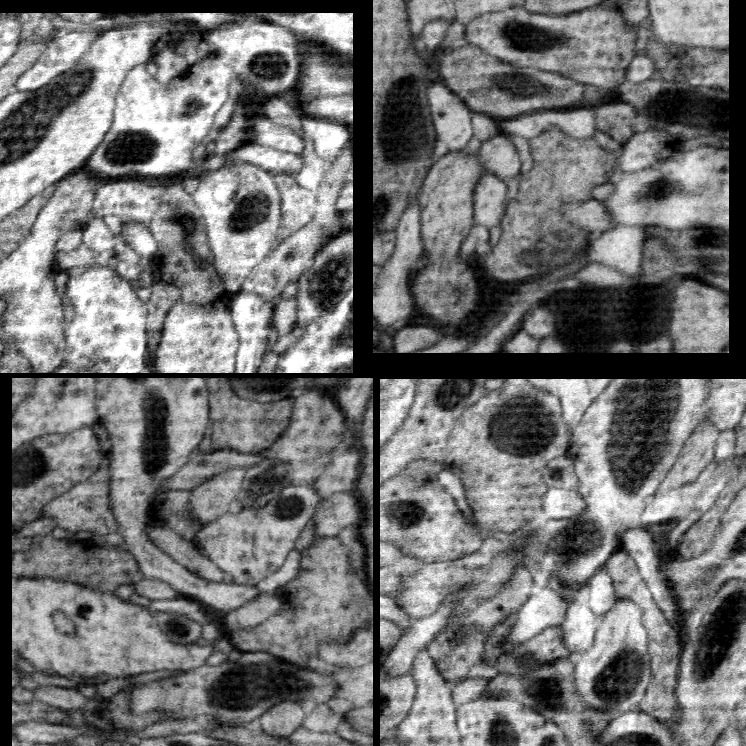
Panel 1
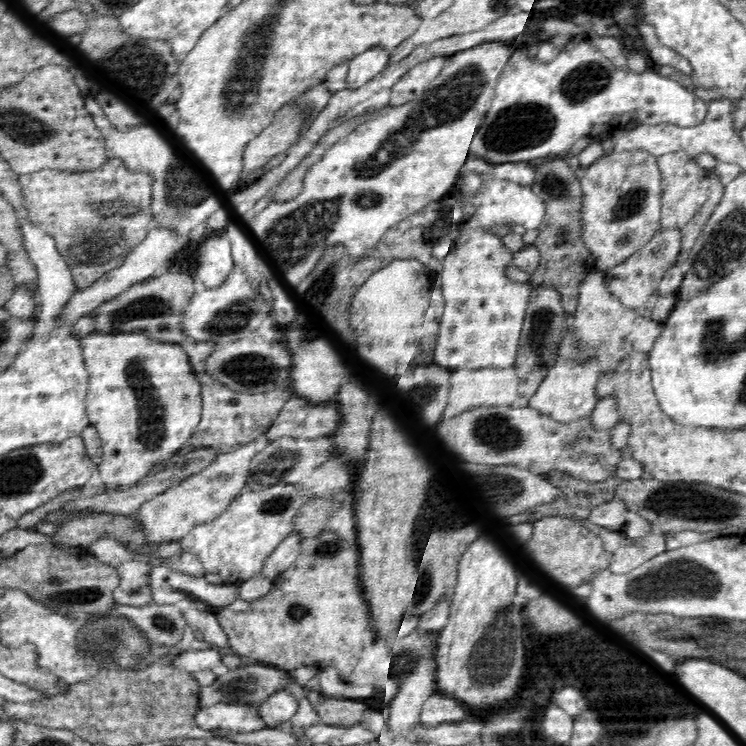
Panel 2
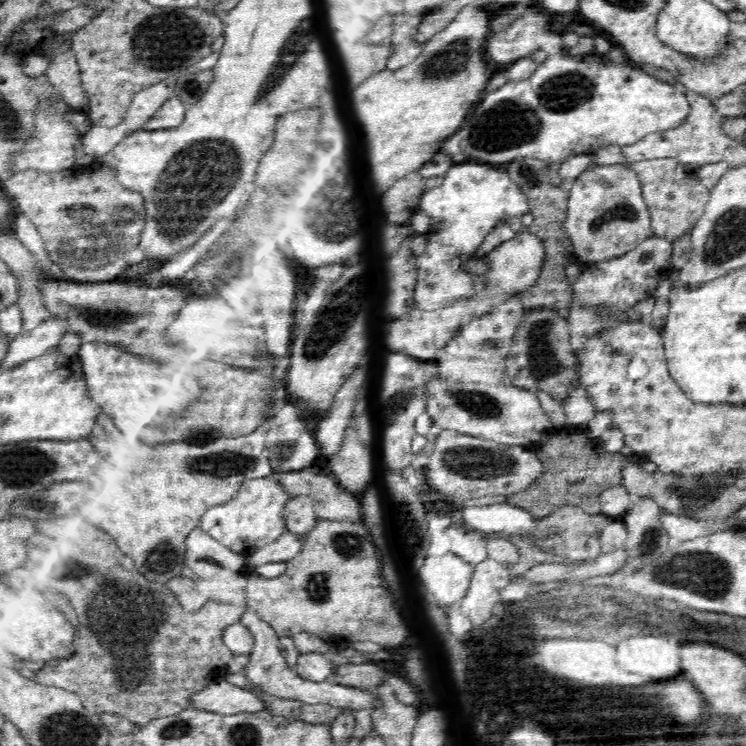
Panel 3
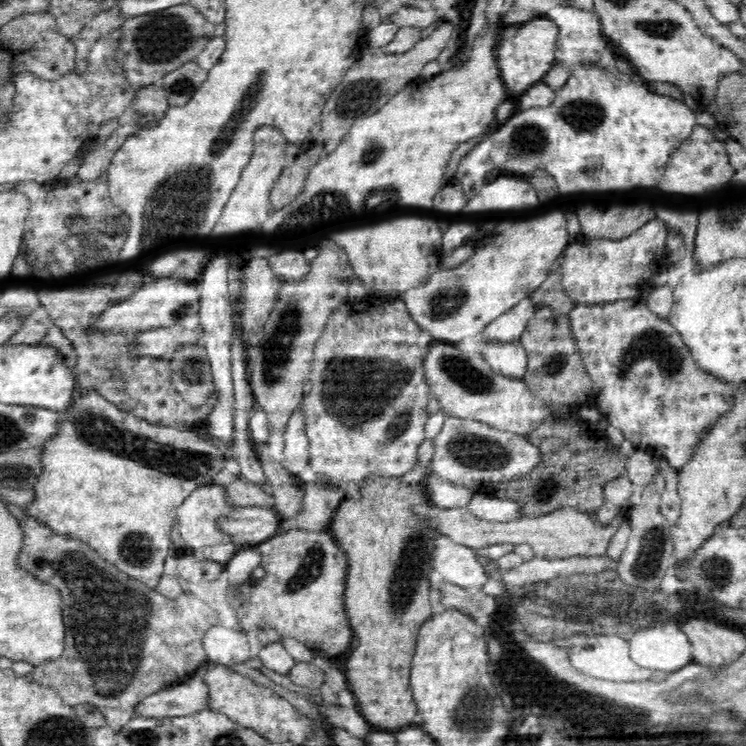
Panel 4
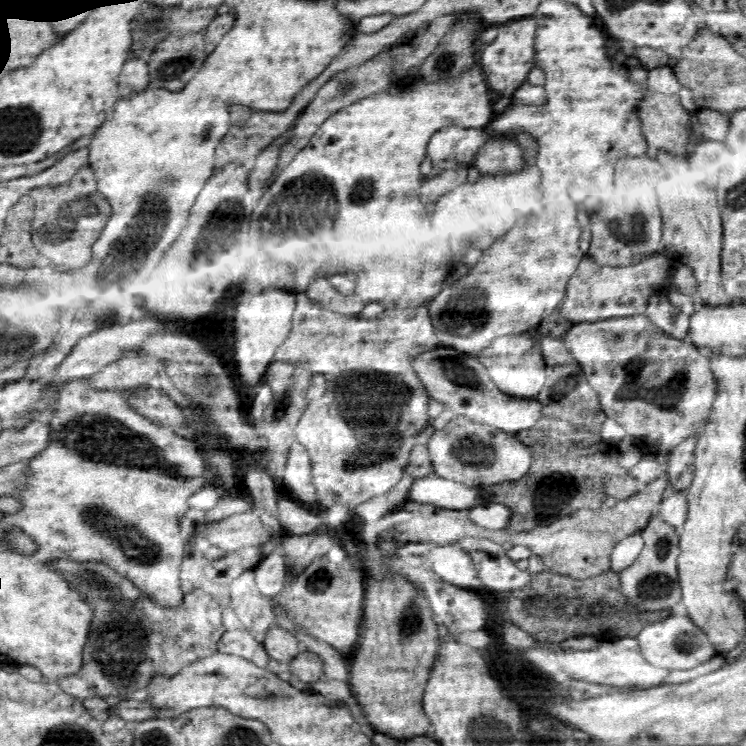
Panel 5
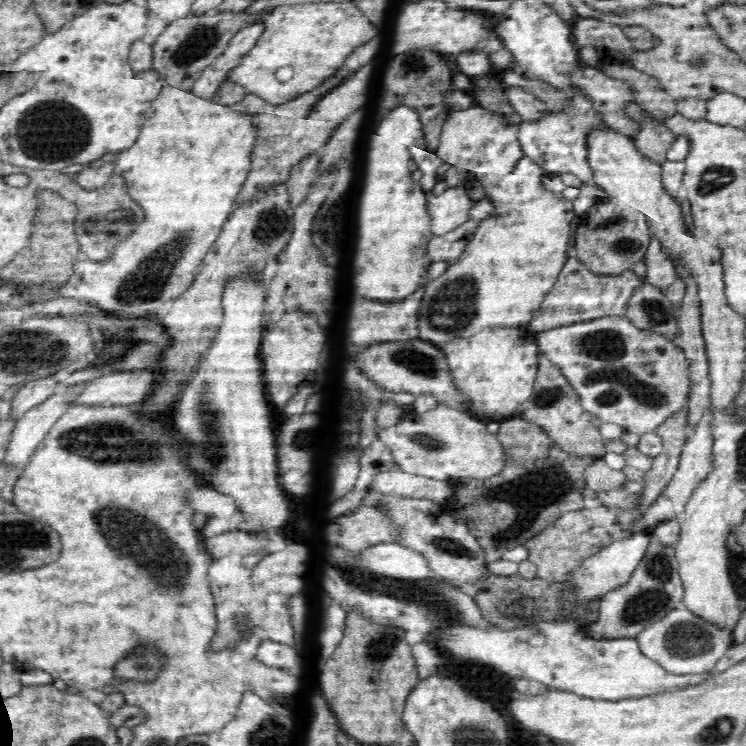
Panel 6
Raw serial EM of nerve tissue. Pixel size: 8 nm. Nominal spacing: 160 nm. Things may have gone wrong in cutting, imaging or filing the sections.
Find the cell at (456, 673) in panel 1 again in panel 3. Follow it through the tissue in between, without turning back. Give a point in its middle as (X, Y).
(90, 223)

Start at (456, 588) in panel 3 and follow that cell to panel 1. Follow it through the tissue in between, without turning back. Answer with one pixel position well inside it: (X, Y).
(490, 195)

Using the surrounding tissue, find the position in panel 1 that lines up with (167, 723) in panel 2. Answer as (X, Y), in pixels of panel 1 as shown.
(178, 715)

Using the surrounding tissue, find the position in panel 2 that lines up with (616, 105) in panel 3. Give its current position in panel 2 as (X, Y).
(631, 96)

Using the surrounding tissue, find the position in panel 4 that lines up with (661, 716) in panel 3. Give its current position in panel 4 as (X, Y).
(667, 716)

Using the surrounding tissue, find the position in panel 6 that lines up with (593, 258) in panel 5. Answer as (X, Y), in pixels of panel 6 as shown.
(583, 262)

